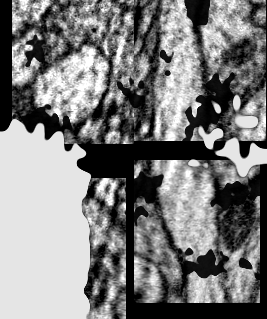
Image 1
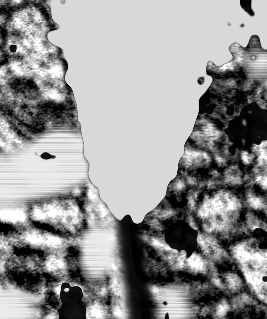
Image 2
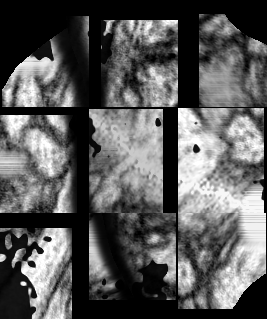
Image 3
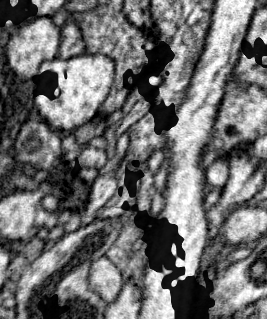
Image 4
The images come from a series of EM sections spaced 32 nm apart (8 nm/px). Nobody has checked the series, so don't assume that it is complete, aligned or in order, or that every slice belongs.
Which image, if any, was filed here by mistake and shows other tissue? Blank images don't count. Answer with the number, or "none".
none

